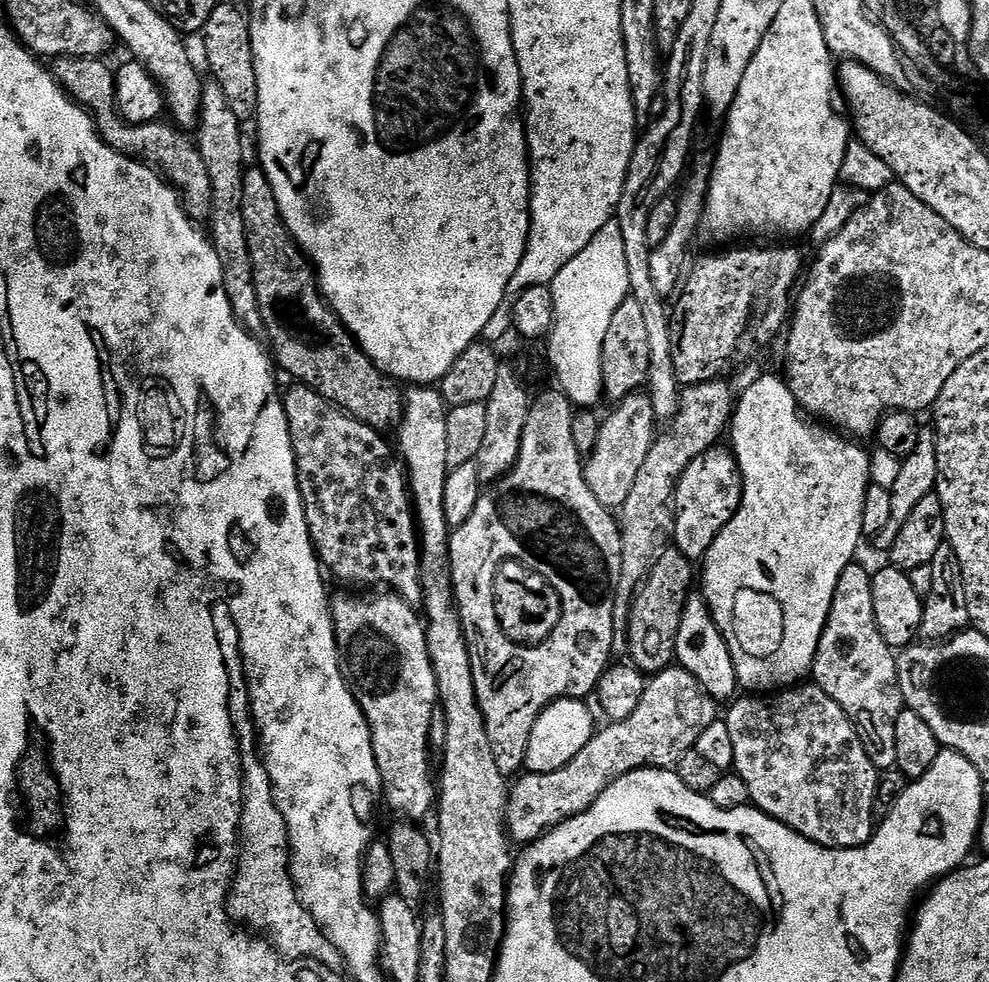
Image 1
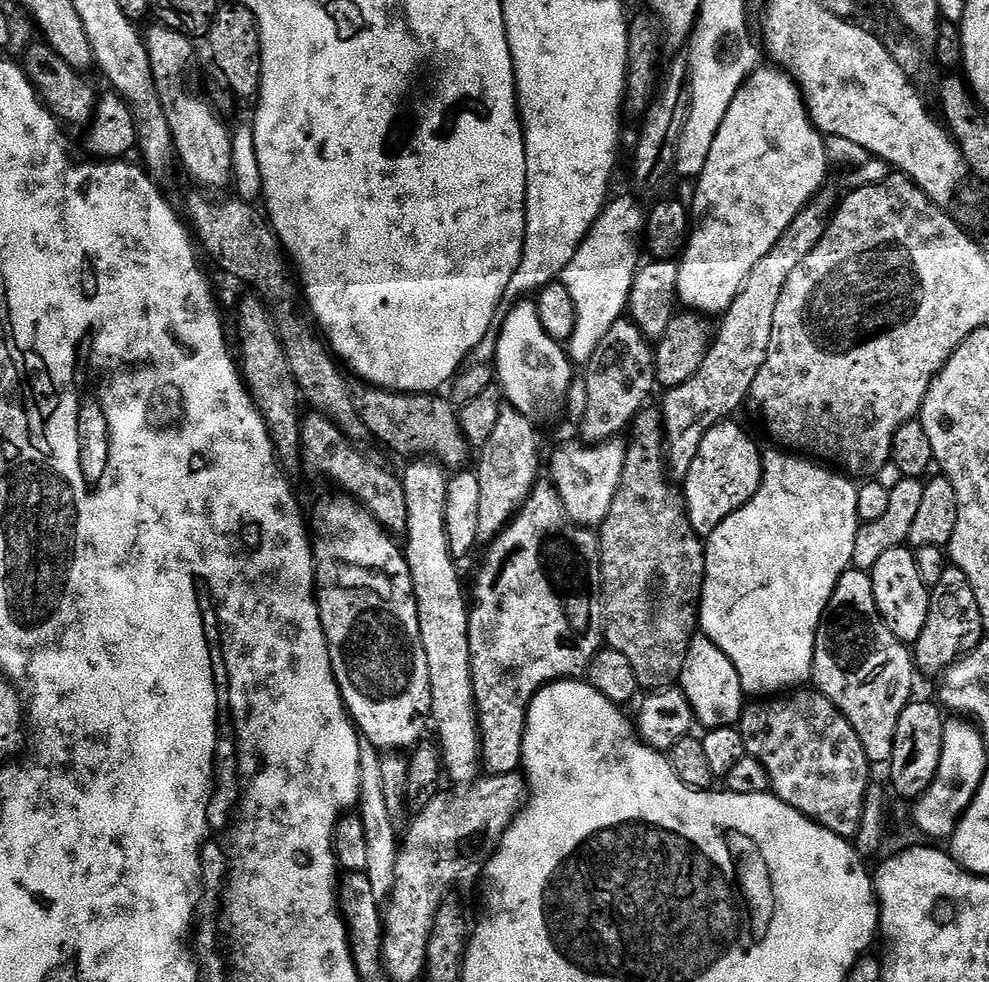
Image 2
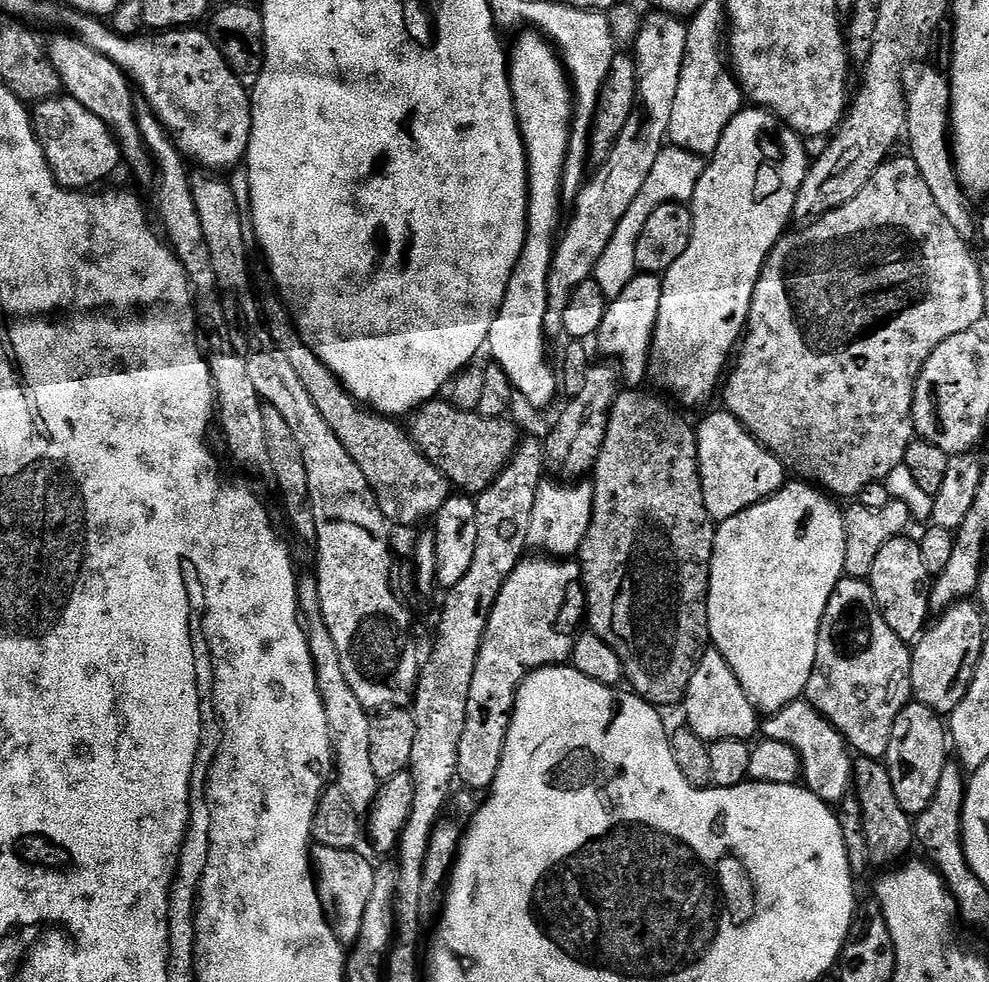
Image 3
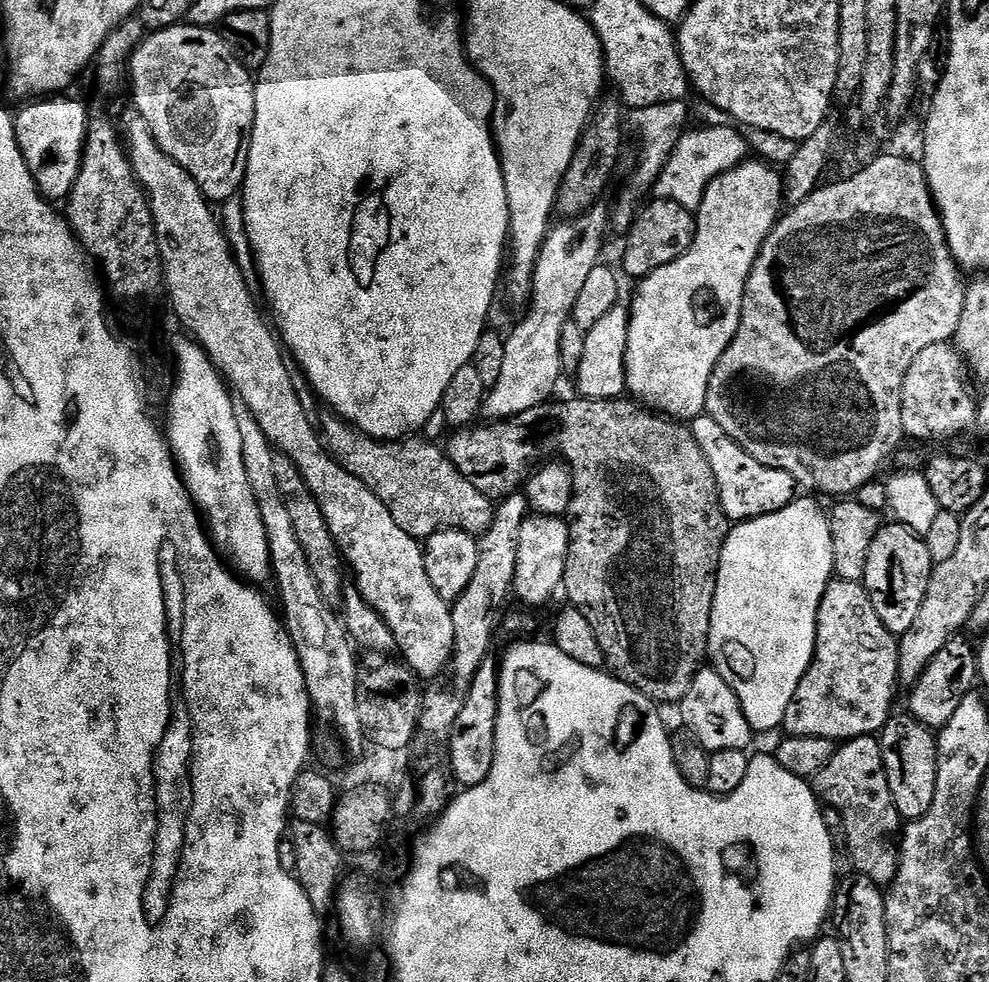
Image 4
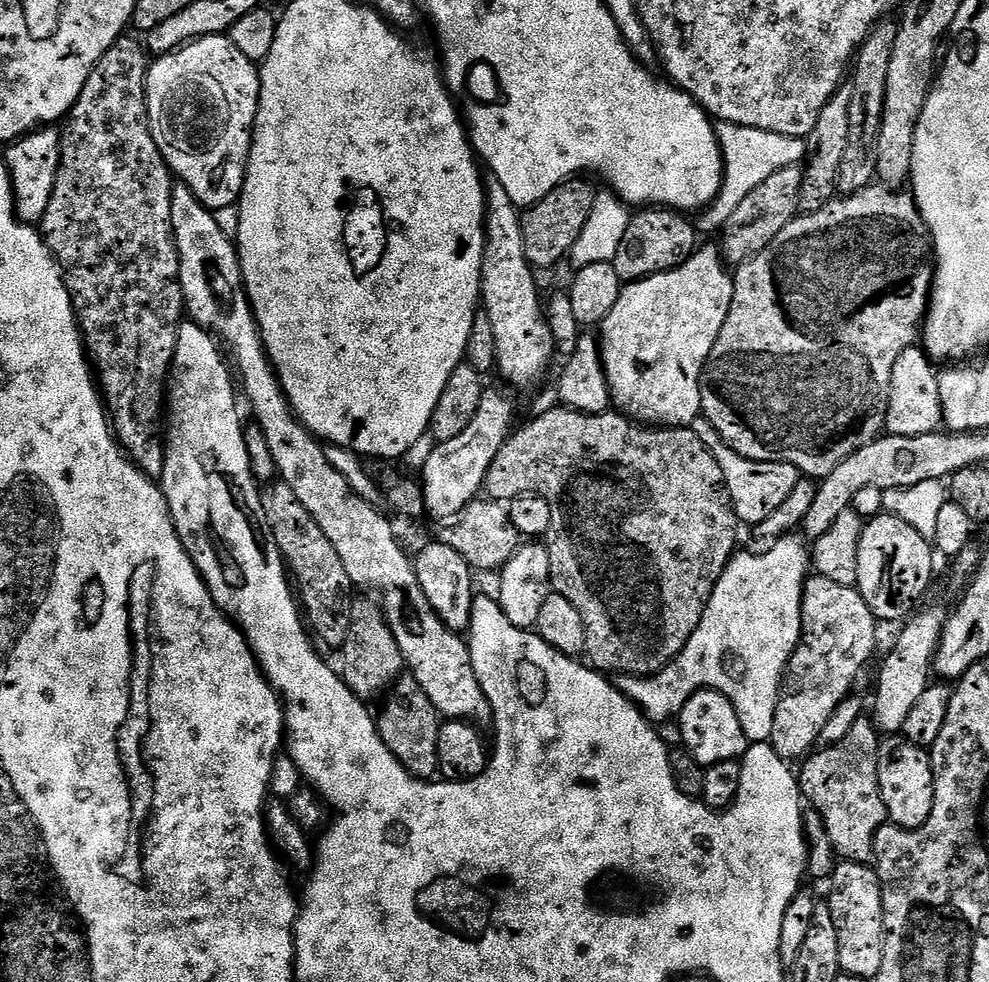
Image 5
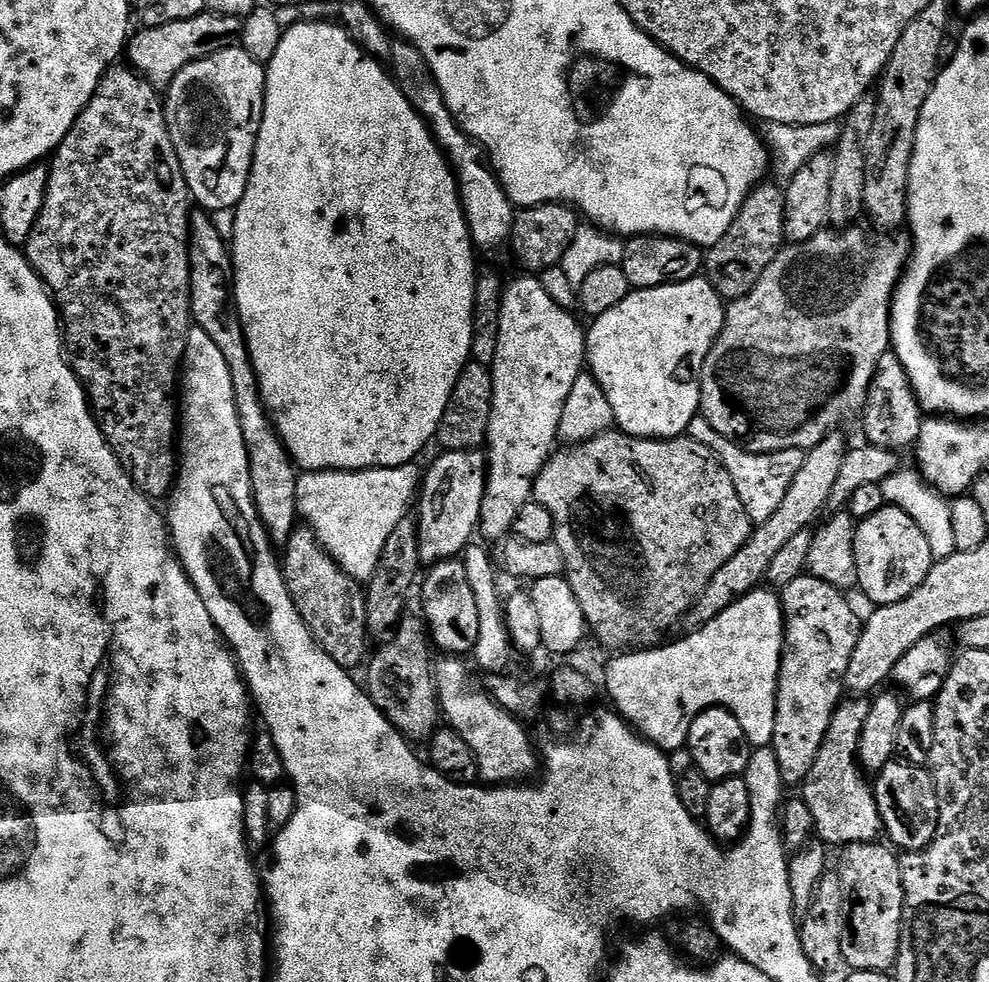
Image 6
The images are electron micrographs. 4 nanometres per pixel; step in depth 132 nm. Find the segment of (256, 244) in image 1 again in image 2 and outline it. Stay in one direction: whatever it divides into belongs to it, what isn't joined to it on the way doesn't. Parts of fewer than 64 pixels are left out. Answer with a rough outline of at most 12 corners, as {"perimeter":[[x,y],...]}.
{"perimeter":[[371,386],[354,396],[369,435],[400,456],[467,465],[440,394]]}

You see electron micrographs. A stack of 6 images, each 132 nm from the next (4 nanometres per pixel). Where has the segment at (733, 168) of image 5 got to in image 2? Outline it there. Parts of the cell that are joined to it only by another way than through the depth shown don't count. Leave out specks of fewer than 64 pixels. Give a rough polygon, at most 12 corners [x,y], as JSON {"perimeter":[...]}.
{"perimeter":[[609,199],[566,266],[587,365],[625,315],[645,209]]}

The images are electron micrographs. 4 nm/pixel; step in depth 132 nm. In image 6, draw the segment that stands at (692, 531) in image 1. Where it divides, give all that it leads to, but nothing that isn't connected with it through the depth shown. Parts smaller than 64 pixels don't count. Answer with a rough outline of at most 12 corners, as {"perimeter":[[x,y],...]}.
{"perimeter":[[702,414],[686,434],[726,466],[753,525],[778,510],[805,449],[747,452]]}

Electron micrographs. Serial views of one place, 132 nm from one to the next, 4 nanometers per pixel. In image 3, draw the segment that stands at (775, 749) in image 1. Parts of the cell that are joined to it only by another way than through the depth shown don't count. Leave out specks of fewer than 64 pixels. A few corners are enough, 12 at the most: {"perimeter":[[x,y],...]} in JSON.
{"perimeter":[[807,699],[763,721],[829,806],[853,787],[853,753]]}

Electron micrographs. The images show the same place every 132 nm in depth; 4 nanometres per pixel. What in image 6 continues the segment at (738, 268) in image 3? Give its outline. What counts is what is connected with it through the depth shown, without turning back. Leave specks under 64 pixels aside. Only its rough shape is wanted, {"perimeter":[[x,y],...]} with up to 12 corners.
{"perimeter":[[703,275],[586,328],[615,427],[687,433],[725,301]]}

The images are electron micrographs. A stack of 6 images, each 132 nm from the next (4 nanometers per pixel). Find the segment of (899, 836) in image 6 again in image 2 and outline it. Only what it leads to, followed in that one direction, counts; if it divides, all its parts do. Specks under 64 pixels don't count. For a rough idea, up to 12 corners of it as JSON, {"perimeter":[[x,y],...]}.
{"perimeter":[[913,699],[898,718],[890,788],[915,801],[942,762],[946,716]]}

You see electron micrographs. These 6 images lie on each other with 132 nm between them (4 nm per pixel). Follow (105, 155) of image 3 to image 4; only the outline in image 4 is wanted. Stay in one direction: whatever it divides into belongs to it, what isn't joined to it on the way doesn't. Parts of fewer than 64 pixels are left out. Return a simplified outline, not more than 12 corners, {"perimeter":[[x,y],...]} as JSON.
{"perimeter":[[36,98],[15,113],[30,174],[67,201],[90,115],[80,100]]}

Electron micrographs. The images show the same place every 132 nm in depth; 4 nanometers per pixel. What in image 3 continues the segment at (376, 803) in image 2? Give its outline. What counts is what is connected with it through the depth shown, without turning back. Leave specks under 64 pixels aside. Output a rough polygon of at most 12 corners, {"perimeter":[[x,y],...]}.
{"perimeter":[[315,575],[296,585],[332,731],[334,784],[356,812],[382,783],[370,712],[358,702],[320,613]]}

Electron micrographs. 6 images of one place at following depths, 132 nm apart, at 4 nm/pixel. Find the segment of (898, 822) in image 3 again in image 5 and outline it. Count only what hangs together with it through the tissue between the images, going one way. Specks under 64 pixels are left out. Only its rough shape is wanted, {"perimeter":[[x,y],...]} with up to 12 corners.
{"perimeter":[[862,715],[798,768],[839,859],[873,863],[889,823],[881,739]]}

